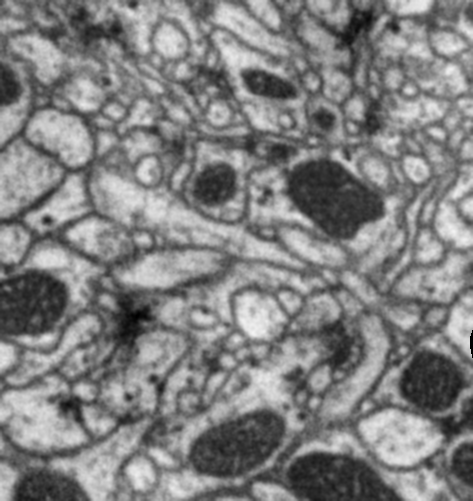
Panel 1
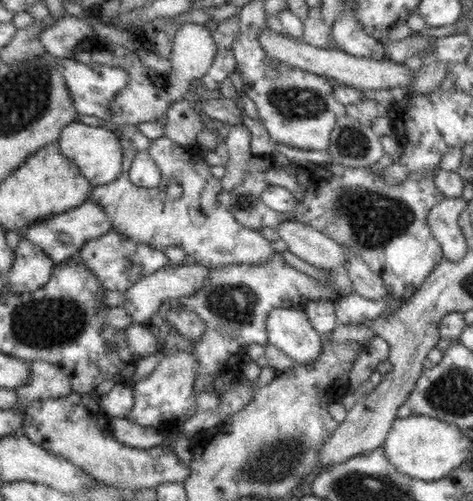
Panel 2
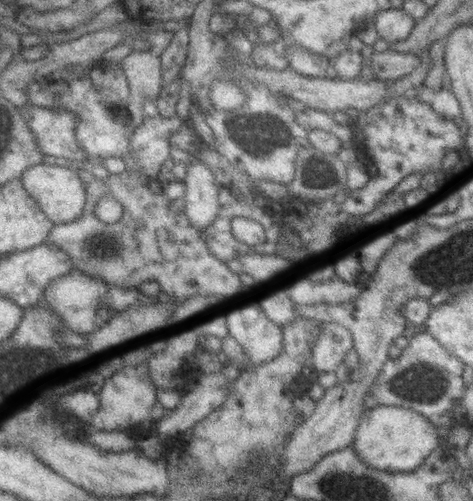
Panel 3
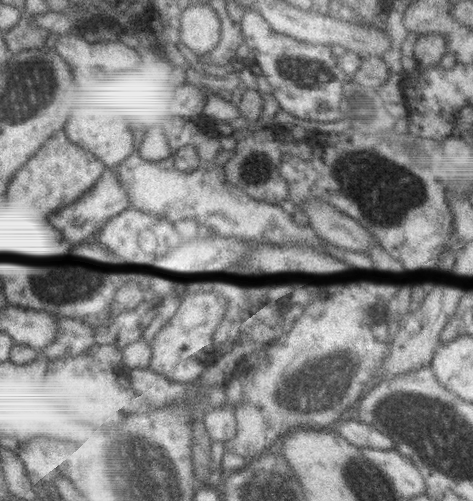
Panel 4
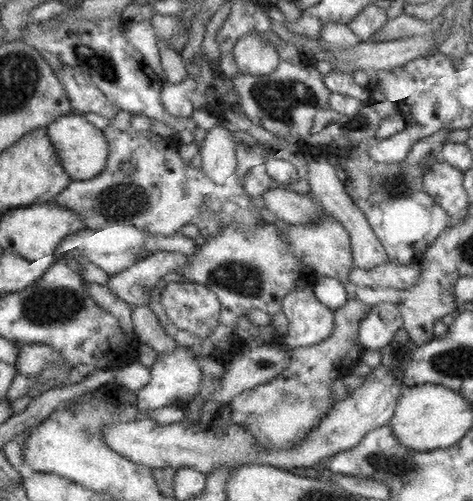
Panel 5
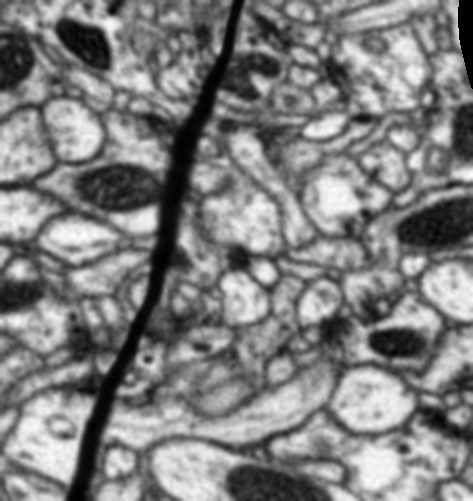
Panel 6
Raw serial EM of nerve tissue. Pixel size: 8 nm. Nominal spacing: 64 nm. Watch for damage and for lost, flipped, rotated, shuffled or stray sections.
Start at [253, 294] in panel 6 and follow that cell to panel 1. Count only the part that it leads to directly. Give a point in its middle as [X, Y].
[259, 316]

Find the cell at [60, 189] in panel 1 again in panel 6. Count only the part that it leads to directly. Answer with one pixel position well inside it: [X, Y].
[15, 213]

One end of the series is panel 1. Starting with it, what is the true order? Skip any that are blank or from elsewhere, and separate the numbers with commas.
1, 4, 2, 3, 5, 6

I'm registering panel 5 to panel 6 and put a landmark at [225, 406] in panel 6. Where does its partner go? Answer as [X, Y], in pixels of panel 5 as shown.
[291, 429]

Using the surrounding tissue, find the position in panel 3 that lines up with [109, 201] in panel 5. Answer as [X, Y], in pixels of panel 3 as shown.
[91, 245]

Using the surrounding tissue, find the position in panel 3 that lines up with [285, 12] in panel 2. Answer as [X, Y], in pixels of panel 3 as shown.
[230, 31]

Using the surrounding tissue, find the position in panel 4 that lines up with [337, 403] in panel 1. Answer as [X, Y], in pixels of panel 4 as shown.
[413, 336]

